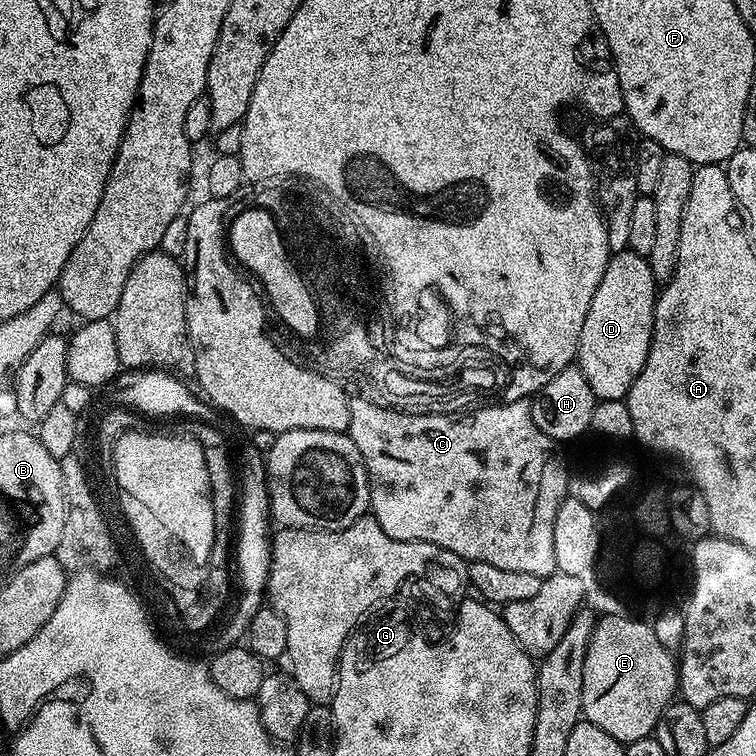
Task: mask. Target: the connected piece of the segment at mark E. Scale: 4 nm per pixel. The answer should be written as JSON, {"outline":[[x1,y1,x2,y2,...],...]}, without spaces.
{"outline":[[609,614,609,616,601,615,597,619,594,626,594,634,590,638,590,646,586,650,586,666,582,666,582,706,584,707,583,719,589,720,594,726,598,726,601,730,606,730,606,734,610,734,610,738,614,738,618,743,626,745,630,742,638,742,638,738,646,738,653,735,658,726,658,718,662,718,662,714,666,710,668,704,673,703,674,697,678,692,678,664,674,659,673,653,668,652,662,646,662,642,658,642,658,638,654,638,654,630,651,623,643,624,640,618,631,616,618,616]]}

